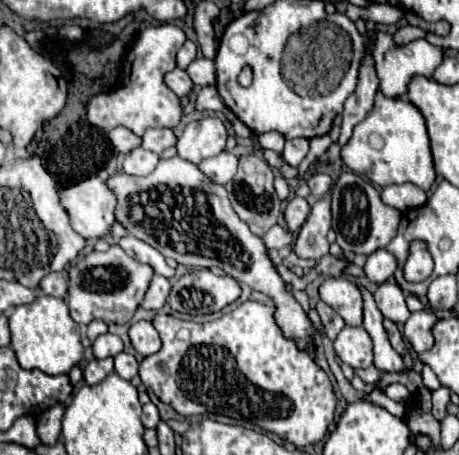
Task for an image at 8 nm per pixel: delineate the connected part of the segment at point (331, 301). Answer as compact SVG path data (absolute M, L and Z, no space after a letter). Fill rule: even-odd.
M326 278L320 284L320 300L332 306L348 326L362 326L362 296L358 284L348 278Z

